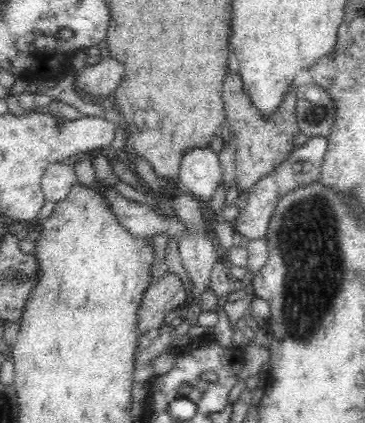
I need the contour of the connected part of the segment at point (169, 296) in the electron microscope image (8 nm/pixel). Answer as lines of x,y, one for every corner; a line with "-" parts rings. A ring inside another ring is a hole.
168,271
159,281
152,281
147,287
146,293
142,296
142,304
138,308
138,318
136,318
136,329
138,329
138,338
136,338
136,350
134,350
134,362
136,362
135,355
141,352
144,348
150,346
154,338
148,335
148,332
154,328
159,328
165,322
165,316
176,309
180,304
186,304
189,299
182,280
176,277
173,273

